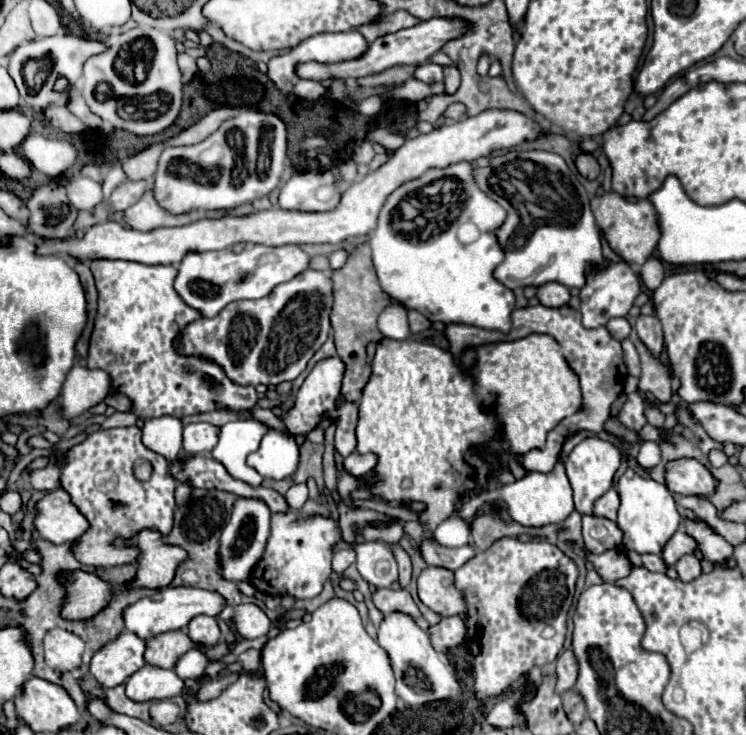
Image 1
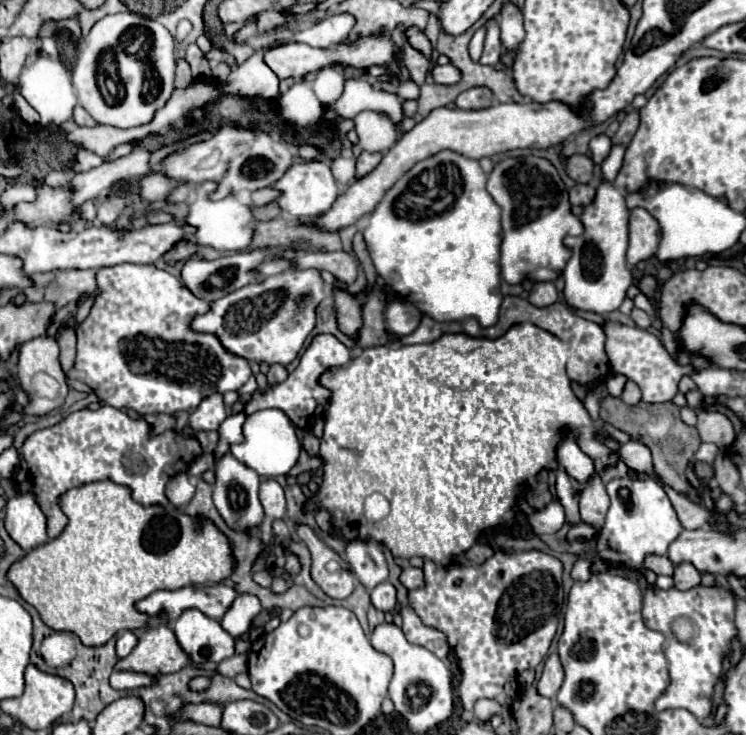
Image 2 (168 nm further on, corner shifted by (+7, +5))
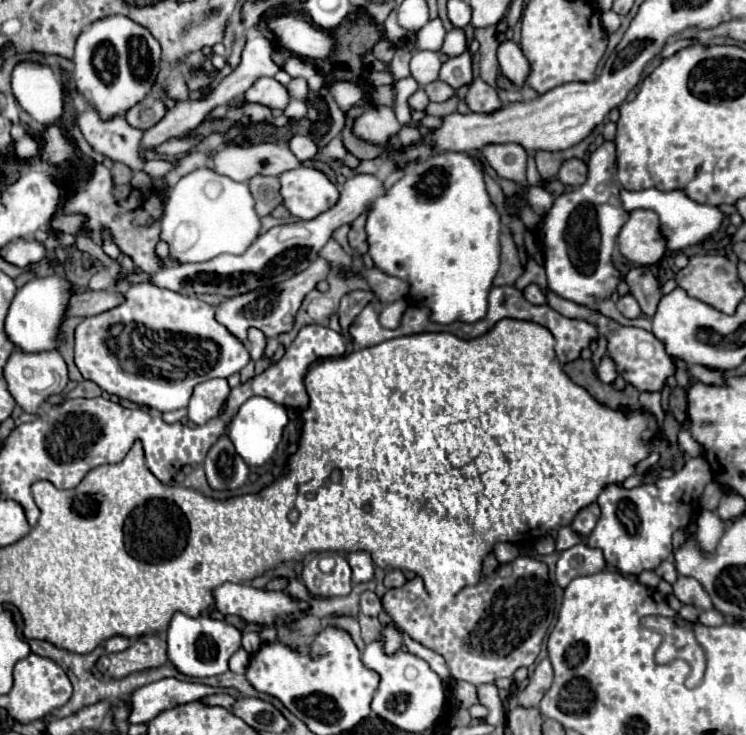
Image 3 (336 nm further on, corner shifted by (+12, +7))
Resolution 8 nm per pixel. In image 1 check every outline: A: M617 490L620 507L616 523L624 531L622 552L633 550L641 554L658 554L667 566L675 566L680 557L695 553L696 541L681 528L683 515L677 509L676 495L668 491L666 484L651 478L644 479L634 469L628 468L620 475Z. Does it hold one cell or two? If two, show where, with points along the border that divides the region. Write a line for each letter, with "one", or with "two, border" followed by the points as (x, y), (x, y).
A: two, border (680, 528), (665, 543), (660, 552), (661, 554)

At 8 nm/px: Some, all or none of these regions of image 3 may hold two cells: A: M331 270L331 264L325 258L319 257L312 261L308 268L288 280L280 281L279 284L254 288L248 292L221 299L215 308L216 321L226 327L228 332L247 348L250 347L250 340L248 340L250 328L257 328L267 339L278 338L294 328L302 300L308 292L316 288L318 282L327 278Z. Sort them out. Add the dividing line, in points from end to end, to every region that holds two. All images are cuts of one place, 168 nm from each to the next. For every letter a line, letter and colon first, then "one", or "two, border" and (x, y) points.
A: one

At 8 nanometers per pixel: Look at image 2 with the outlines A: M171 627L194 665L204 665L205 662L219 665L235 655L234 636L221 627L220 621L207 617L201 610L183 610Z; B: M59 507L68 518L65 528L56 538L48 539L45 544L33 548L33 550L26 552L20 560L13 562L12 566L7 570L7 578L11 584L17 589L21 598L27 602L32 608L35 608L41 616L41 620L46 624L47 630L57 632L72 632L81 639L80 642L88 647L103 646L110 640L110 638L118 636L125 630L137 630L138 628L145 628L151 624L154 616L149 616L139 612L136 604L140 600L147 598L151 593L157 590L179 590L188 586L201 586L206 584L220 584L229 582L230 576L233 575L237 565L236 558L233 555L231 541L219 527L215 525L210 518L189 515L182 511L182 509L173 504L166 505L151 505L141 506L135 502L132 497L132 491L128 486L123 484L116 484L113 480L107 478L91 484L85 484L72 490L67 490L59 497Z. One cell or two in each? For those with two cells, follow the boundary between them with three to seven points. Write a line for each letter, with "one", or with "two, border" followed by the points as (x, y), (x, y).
A: one
B: one

